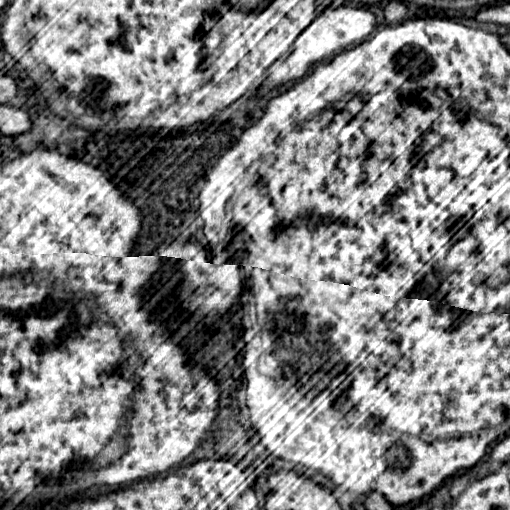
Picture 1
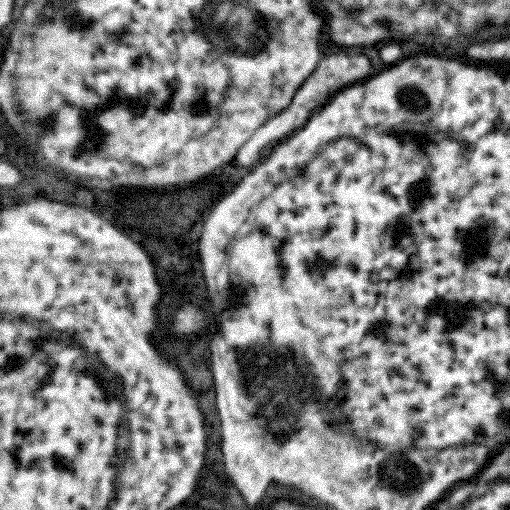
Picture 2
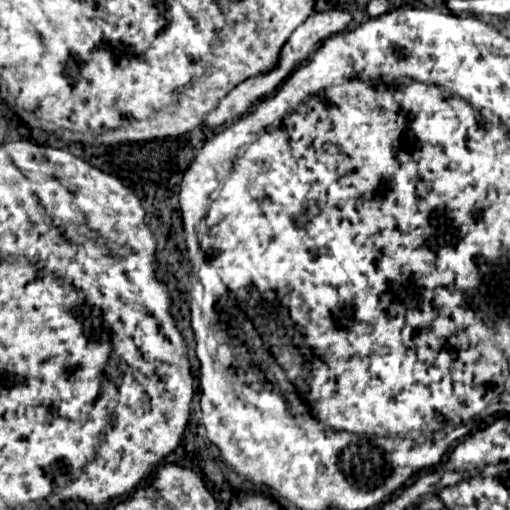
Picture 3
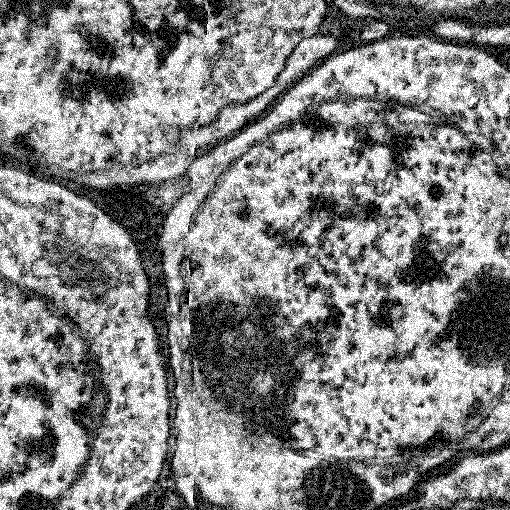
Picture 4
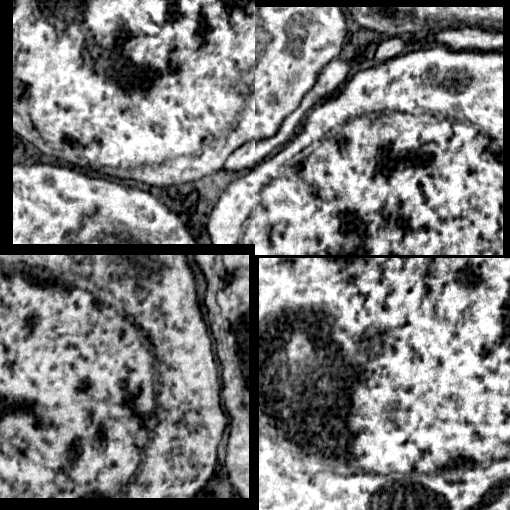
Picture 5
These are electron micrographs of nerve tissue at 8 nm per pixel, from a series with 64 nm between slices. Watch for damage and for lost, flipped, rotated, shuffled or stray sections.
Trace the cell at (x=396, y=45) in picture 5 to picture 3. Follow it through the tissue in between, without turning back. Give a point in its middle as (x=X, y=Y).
(x=379, y=6)

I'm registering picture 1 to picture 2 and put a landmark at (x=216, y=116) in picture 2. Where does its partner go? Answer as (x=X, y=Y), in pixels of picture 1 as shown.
(x=219, y=69)

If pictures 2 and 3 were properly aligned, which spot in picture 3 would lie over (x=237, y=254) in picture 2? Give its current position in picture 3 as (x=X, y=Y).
(x=219, y=204)

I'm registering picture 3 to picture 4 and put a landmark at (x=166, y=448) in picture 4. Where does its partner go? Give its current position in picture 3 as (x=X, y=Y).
(x=196, y=408)

